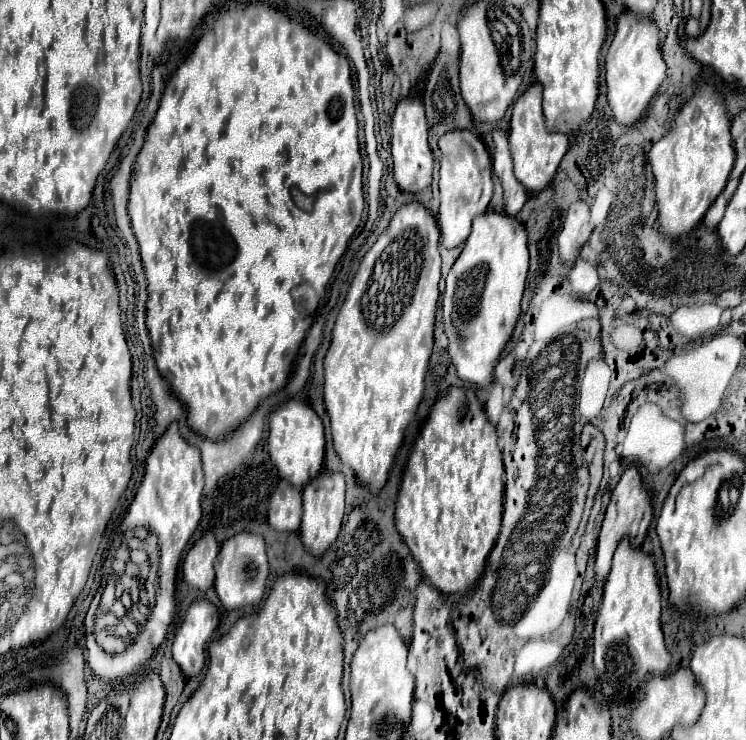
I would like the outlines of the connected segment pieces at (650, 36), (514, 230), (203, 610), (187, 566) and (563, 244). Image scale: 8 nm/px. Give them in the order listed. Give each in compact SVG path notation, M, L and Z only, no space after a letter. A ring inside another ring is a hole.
M630 11L622 13L616 21L616 35L606 53L606 83L608 83L608 103L612 107L614 119L620 125L634 125L648 111L652 97L658 93L662 81L666 79L666 63L660 53L660 37L654 21L638 17Z
M486 211L474 219L472 233L446 277L442 299L444 331L448 335L450 359L462 381L476 383L478 387L490 387L494 381L498 357L510 341L520 317L530 267L526 237L526 229L516 217ZM476 295L480 295L478 301Z
M194 601L176 631L172 657L186 677L198 677L206 665L206 643L220 623L220 613L210 601Z
M204 535L194 543L194 547L186 553L186 559L182 563L184 581L198 589L208 591L214 585L214 559L220 551L220 543L214 539L214 535Z
M576 201L566 215L564 229L558 237L560 257L566 267L572 267L578 259L578 251L590 239L594 225L590 223L590 207L584 201Z

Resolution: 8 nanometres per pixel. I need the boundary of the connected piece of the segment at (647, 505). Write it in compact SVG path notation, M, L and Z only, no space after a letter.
M630 465L626 469L626 473L622 475L620 483L616 485L616 489L612 491L610 505L606 509L602 529L600 529L600 535L598 535L598 549L596 549L596 563L594 563L596 585L598 587L602 587L606 583L606 577L608 577L608 573L612 569L612 555L614 555L614 551L618 547L618 541L622 537L628 537L630 545L638 549L642 545L644 537L646 537L650 521L652 521L652 495L642 487L642 479L640 479L636 467Z

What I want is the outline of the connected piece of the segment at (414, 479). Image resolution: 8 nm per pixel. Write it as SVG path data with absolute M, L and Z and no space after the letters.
M450 387L448 393L434 403L428 421L414 443L414 453L410 455L402 477L398 491L398 531L412 551L414 561L420 565L424 577L446 595L464 595L478 583L500 533L504 465L496 439L496 427L488 423L484 407L478 403L474 391L468 391L466 395L464 389Z

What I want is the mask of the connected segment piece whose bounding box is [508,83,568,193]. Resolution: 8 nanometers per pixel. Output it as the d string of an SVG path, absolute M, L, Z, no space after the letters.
M540 83L528 87L526 93L514 103L508 141L510 141L510 149L512 149L516 179L528 189L528 193L542 191L556 175L556 169L558 169L564 153L568 151L568 137L562 133L546 131L546 123L544 123L544 115L542 115Z

